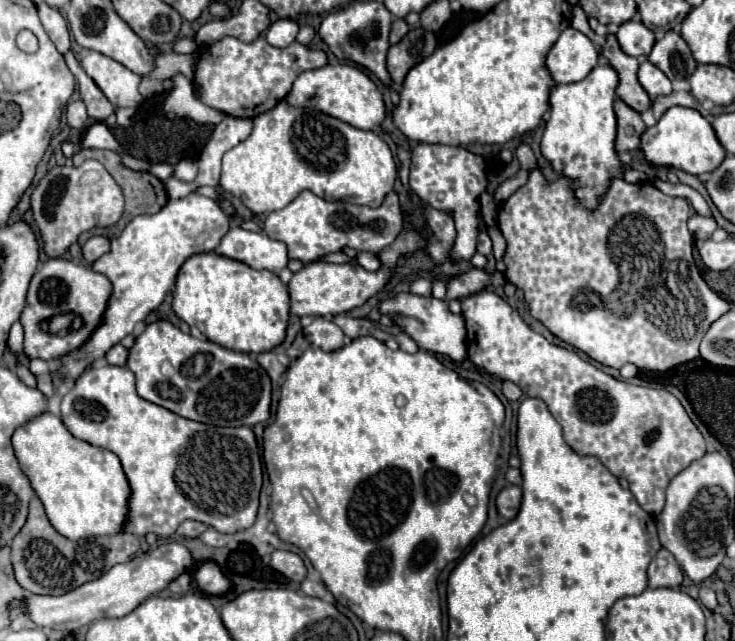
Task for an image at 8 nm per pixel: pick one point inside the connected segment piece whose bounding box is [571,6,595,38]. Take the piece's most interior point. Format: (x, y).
(579, 21)

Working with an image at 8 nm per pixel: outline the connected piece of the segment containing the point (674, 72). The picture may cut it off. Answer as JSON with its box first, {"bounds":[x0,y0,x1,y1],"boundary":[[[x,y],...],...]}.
{"bounds":[647,30,697,80],"boundary":[[[673,30],[665,32],[663,38],[659,38],[647,56],[649,62],[653,62],[669,80],[677,78],[689,78],[691,72],[695,72],[697,62],[687,46],[687,42]]]}

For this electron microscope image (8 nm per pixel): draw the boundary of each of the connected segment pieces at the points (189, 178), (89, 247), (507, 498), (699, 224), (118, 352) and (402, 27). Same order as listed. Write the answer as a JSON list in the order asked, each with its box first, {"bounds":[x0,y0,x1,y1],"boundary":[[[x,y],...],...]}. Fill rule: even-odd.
[{"bounds":[175,160,197,182],"boundary":[[[181,160],[175,166],[175,176],[183,182],[193,182],[197,176],[197,160]]]},{"bounds":[83,236,111,266],"boundary":[[[93,236],[93,238],[89,238],[89,240],[83,244],[83,258],[85,258],[87,266],[93,266],[93,262],[95,262],[99,256],[107,254],[109,250],[111,250],[111,246],[109,246],[109,240],[107,240],[105,236]]]},{"bounds":[497,486,523,520],"boundary":[[[505,486],[499,496],[497,496],[497,510],[501,516],[505,516],[507,520],[513,520],[521,508],[521,498],[523,498],[523,490],[521,486]]]},{"bounds":[689,214,717,240],"boundary":[[[695,214],[693,218],[689,218],[689,230],[695,236],[695,240],[709,240],[711,234],[717,230],[717,224],[713,218],[703,218]]]},{"bounds":[107,344,129,366],"boundary":[[[115,344],[109,352],[107,352],[107,362],[109,364],[115,364],[115,366],[125,366],[127,364],[127,356],[129,356],[129,350],[121,344]]]},{"bounds":[391,20,409,44],"boundary":[[[395,20],[391,26],[391,44],[397,44],[405,34],[407,34],[409,26],[405,20]]]}]

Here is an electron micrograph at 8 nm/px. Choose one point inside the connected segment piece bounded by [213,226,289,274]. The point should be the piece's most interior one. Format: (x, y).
(256, 249)

